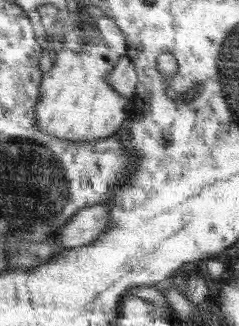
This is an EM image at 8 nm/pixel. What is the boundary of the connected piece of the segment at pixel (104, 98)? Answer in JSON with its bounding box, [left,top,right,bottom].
[36,20,130,144]

